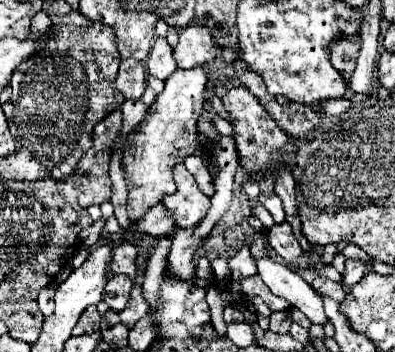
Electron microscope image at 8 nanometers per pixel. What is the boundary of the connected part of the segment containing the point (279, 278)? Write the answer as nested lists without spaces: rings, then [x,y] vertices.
[[[259,259],[255,265],[259,277],[265,281],[271,293],[291,301],[291,305],[301,309],[311,323],[317,323],[321,327],[327,323],[319,293],[315,293],[315,289],[311,289],[311,285],[299,273],[291,271],[287,265],[277,263],[275,259]]]

